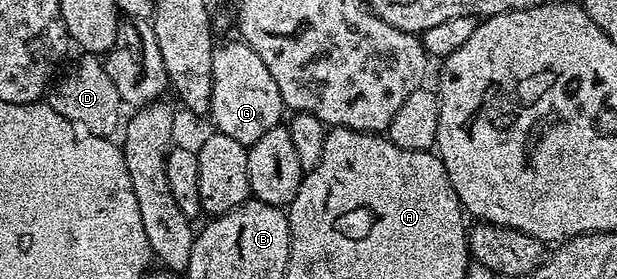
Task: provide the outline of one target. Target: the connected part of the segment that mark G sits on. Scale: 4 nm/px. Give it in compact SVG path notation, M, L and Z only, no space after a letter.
M243 40L235 41L229 46L217 45L214 49L214 80L208 114L216 125L213 126L215 133L230 136L238 140L238 144L249 147L265 132L270 132L270 128L281 125L286 107L282 92L278 92L278 84L274 84L274 76L270 76L258 52Z

